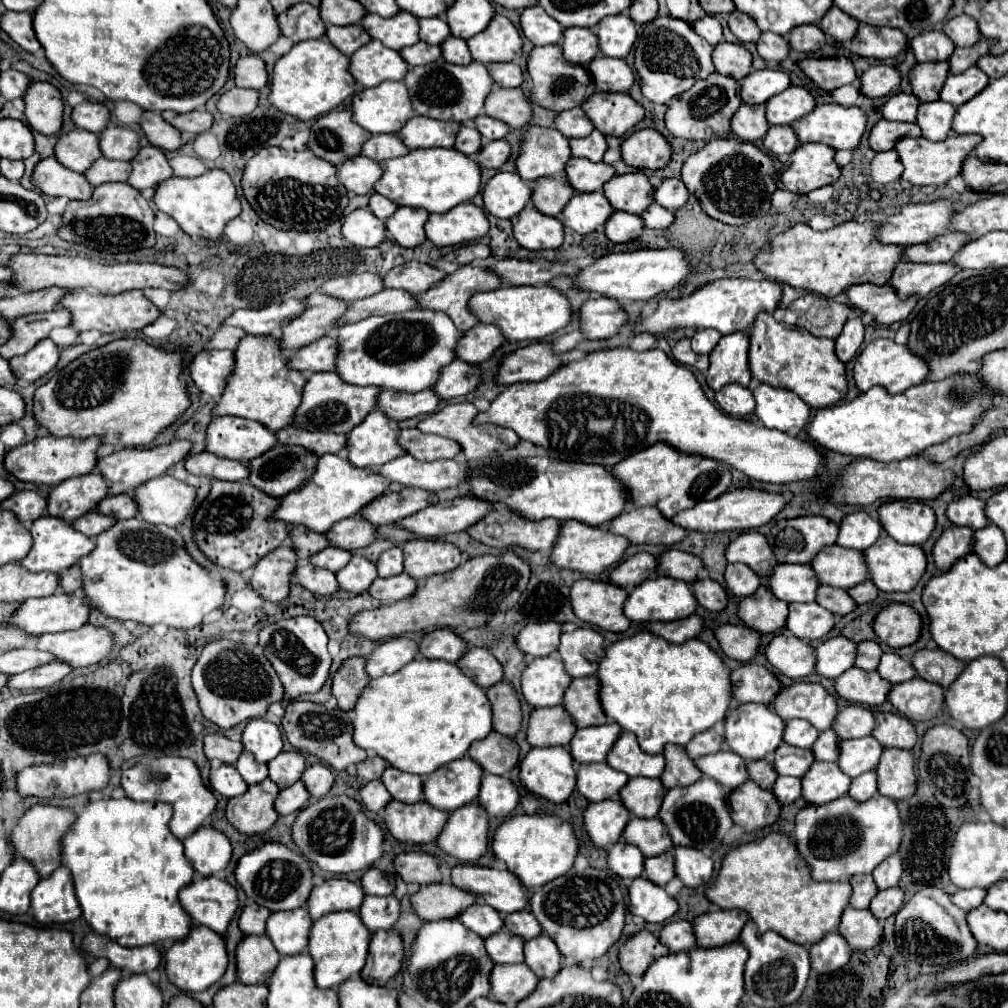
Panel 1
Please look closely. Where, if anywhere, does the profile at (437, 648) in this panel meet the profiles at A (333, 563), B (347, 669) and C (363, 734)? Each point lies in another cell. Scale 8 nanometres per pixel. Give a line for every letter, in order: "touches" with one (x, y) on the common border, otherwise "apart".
A: apart
B: apart
C: touches (438, 659)

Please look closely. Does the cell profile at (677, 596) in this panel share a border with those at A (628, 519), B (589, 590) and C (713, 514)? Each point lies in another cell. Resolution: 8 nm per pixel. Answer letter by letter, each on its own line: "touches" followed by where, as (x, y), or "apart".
A: apart
B: touches (624, 609)
C: apart

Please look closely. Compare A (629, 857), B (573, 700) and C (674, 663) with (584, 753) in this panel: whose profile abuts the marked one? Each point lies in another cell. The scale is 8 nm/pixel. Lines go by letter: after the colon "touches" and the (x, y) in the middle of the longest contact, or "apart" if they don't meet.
A: apart
B: touches (591, 725)
C: touches (618, 724)

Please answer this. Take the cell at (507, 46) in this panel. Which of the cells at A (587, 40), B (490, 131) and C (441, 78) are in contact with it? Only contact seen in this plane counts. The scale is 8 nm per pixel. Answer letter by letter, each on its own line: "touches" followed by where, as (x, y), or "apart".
A: apart
B: apart
C: touches (480, 62)

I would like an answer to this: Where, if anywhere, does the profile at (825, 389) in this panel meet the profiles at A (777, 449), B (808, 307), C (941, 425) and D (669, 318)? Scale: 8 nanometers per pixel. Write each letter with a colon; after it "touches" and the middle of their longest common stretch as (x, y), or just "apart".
A: apart
B: touches (807, 330)
C: touches (831, 405)
D: touches (755, 318)

